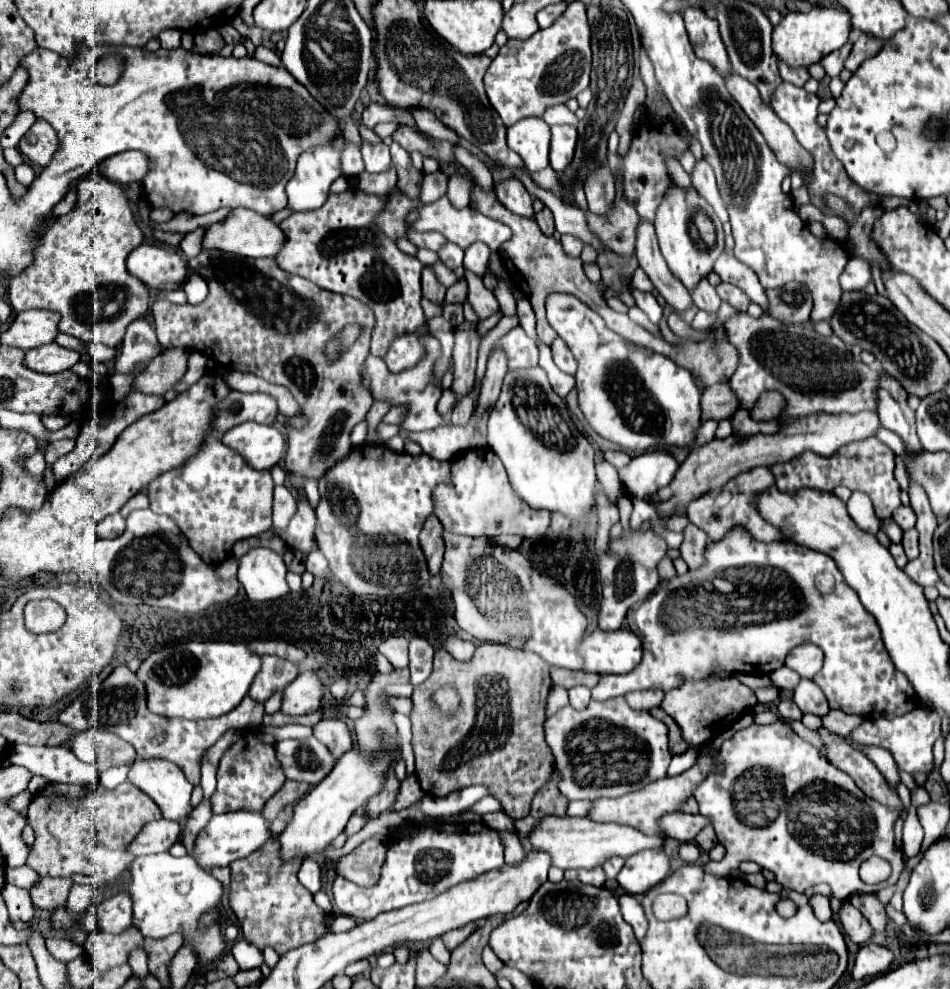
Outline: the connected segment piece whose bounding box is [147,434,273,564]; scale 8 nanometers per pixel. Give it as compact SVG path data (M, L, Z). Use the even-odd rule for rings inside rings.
M215 434L211 436L211 442L203 446L203 454L195 454L183 470L173 470L151 482L147 492L151 510L171 516L179 530L189 538L191 548L211 564L227 560L235 542L271 528L271 472L253 470L241 454L229 450Z

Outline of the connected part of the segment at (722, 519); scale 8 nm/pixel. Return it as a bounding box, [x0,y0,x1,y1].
[687,466,791,542]

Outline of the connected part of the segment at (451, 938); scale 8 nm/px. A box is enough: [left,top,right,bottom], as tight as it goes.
[443,924,475,950]

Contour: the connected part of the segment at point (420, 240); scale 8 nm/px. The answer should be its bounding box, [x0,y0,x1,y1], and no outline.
[411,232,447,252]

